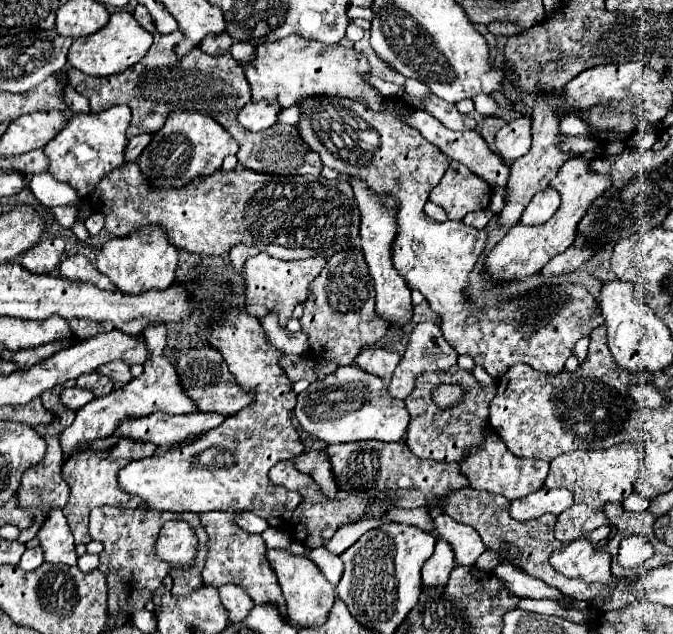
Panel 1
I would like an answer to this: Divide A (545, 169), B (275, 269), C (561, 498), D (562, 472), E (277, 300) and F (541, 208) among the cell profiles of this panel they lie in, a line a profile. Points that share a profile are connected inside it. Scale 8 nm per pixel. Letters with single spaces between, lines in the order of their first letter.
A
B E
C
D
F

